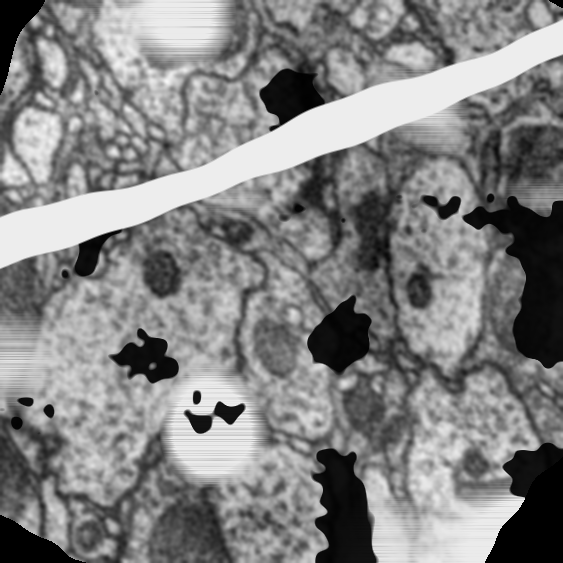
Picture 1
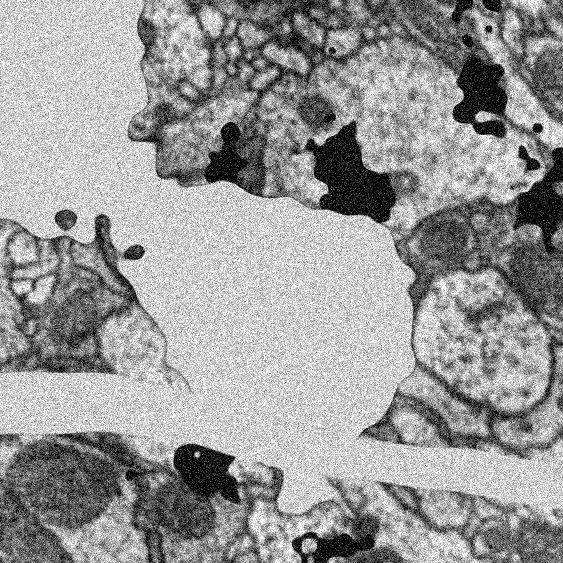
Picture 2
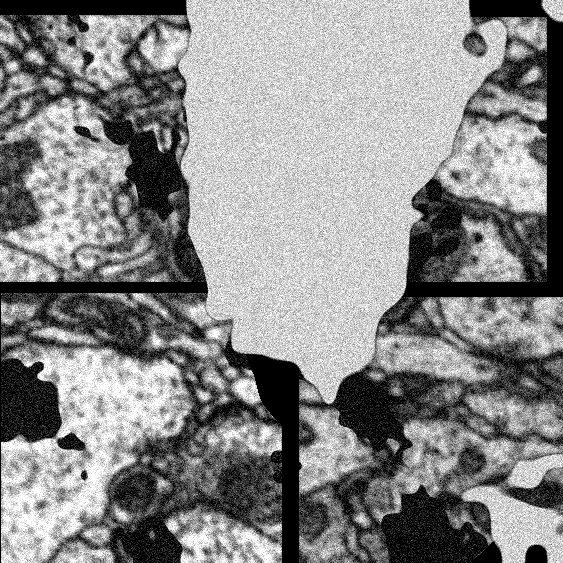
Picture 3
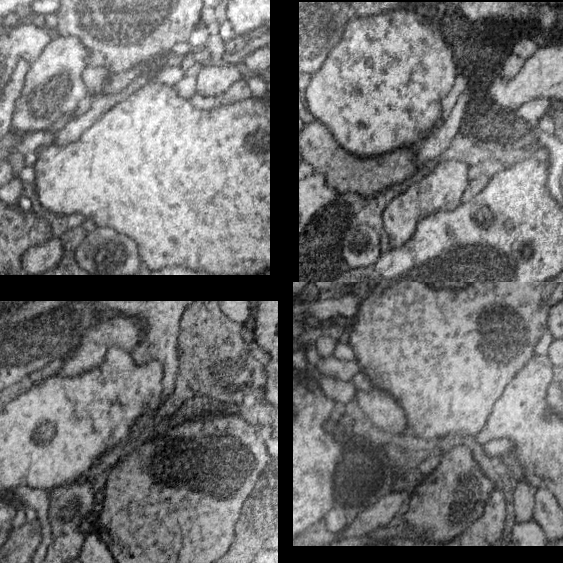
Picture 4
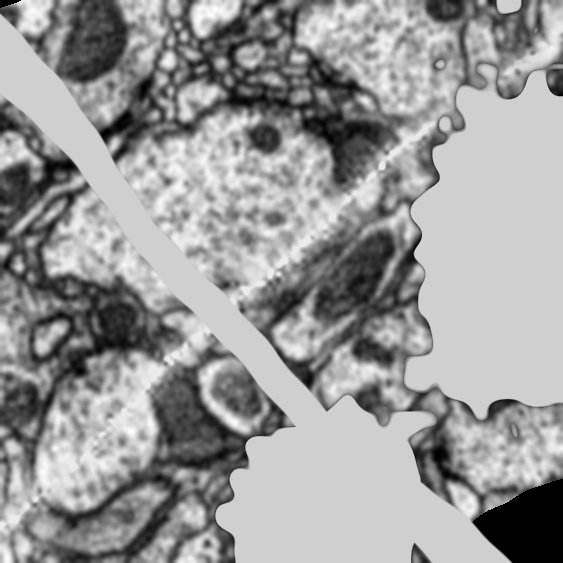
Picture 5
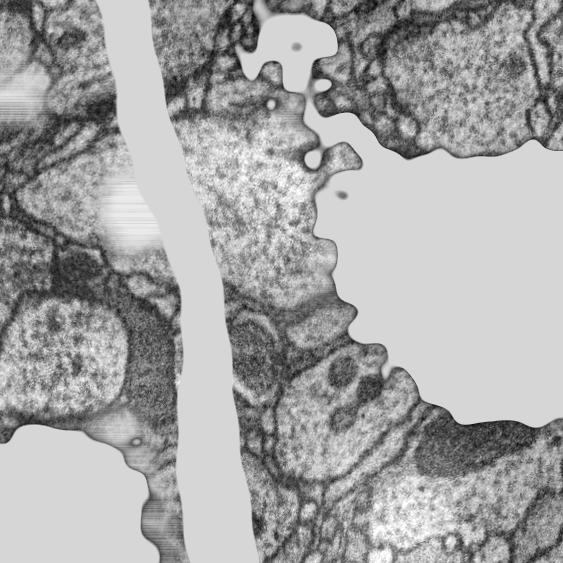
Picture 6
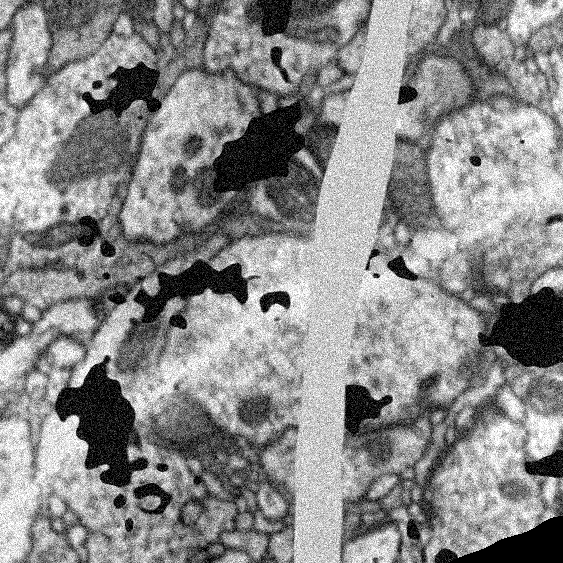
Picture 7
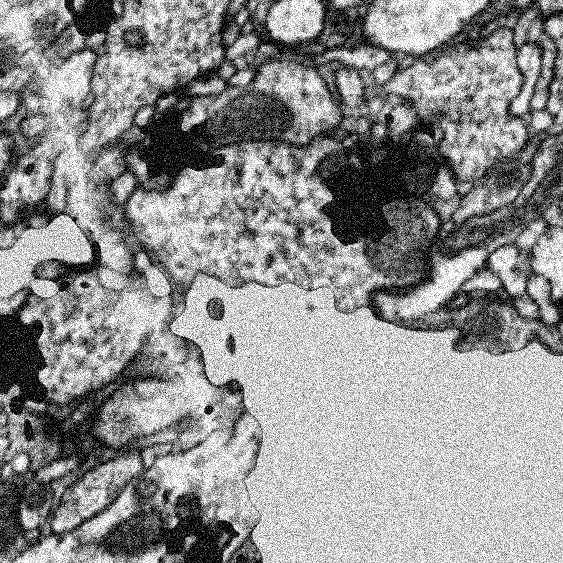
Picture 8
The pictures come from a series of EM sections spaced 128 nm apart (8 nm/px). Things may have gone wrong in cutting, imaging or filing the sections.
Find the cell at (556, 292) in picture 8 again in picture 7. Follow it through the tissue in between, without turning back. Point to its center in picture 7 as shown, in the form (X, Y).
(36, 384)

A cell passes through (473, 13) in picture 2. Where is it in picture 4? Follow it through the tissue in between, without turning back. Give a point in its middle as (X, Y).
(52, 87)

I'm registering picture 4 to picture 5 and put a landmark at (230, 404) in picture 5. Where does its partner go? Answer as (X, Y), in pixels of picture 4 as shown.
(519, 92)

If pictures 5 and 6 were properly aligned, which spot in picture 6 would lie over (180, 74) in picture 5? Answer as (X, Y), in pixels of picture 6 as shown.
(229, 64)

